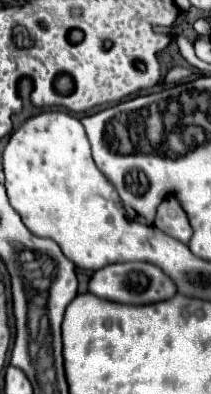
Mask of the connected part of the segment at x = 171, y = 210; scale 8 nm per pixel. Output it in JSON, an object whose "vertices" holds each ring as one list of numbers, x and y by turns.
{"vertices":[[167,197,159,207,157,207,157,215,153,225,157,229,161,229,163,233,179,239,181,243,187,243,191,239,191,225,187,221,187,215,183,213,183,209,179,207,177,199]]}

